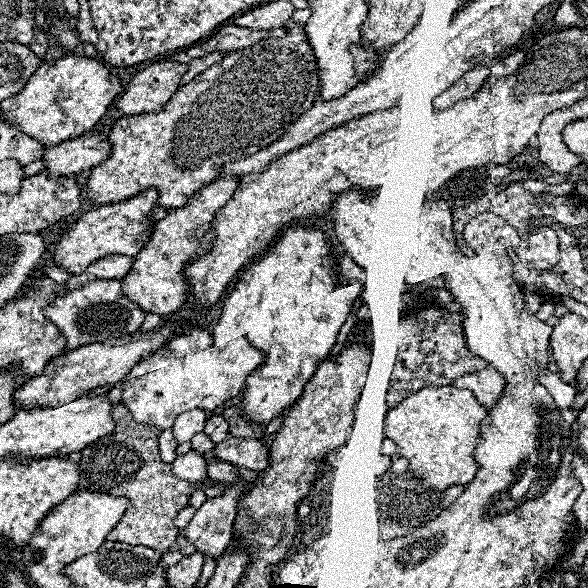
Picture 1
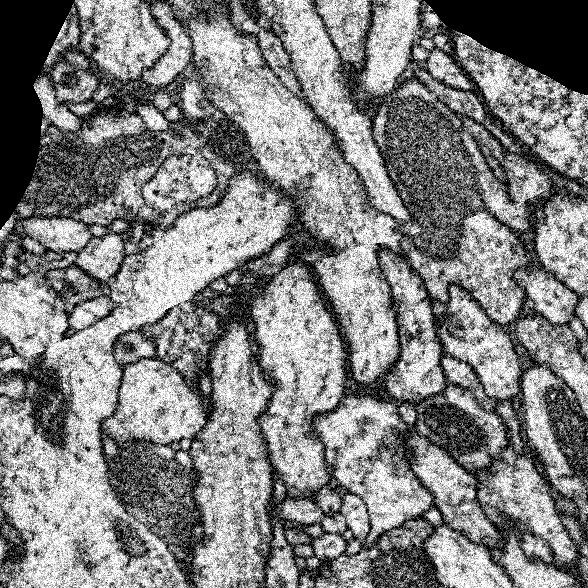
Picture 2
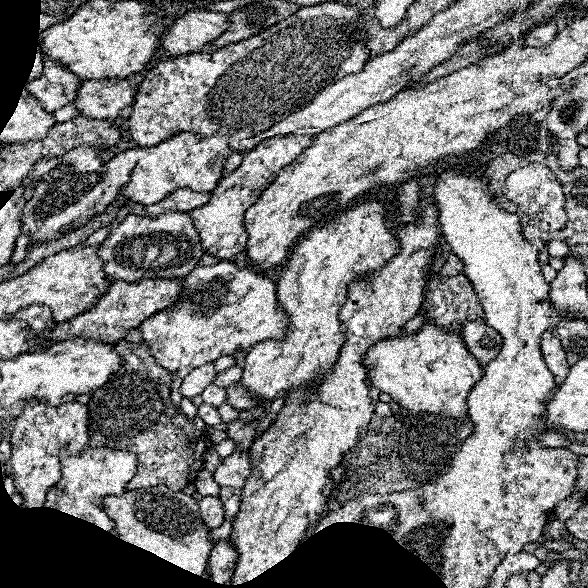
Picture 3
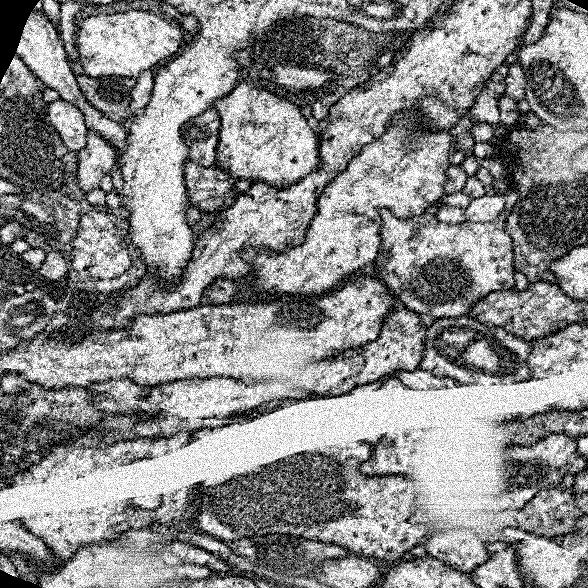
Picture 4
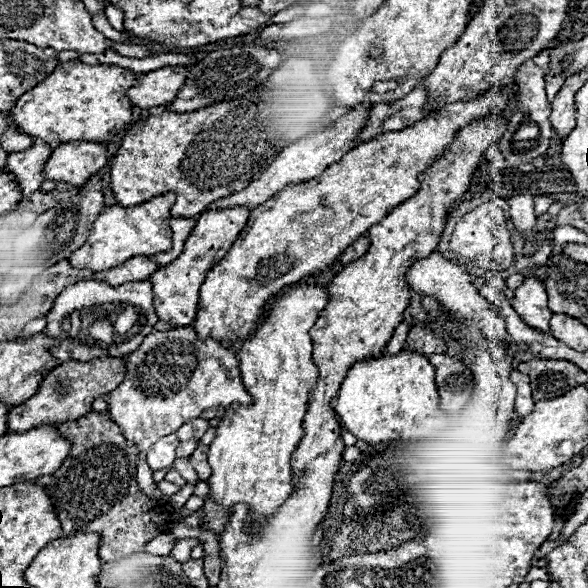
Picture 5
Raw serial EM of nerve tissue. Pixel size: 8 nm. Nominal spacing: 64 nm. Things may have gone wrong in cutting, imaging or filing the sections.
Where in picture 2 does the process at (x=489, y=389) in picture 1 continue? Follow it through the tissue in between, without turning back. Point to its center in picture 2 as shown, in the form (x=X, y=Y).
(x=128, y=347)

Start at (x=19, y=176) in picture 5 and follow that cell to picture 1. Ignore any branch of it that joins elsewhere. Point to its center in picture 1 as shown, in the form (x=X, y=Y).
(x=12, y=145)

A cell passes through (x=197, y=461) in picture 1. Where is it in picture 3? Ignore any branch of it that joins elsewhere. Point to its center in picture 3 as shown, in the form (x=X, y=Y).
(x=209, y=415)

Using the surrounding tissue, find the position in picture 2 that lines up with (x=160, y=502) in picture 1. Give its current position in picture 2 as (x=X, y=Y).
(x=338, y=587)

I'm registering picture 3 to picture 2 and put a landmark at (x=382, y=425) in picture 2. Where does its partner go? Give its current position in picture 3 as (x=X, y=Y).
(x=227, y=284)

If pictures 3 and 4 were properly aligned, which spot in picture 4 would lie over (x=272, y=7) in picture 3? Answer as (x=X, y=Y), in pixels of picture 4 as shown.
(x=258, y=557)

